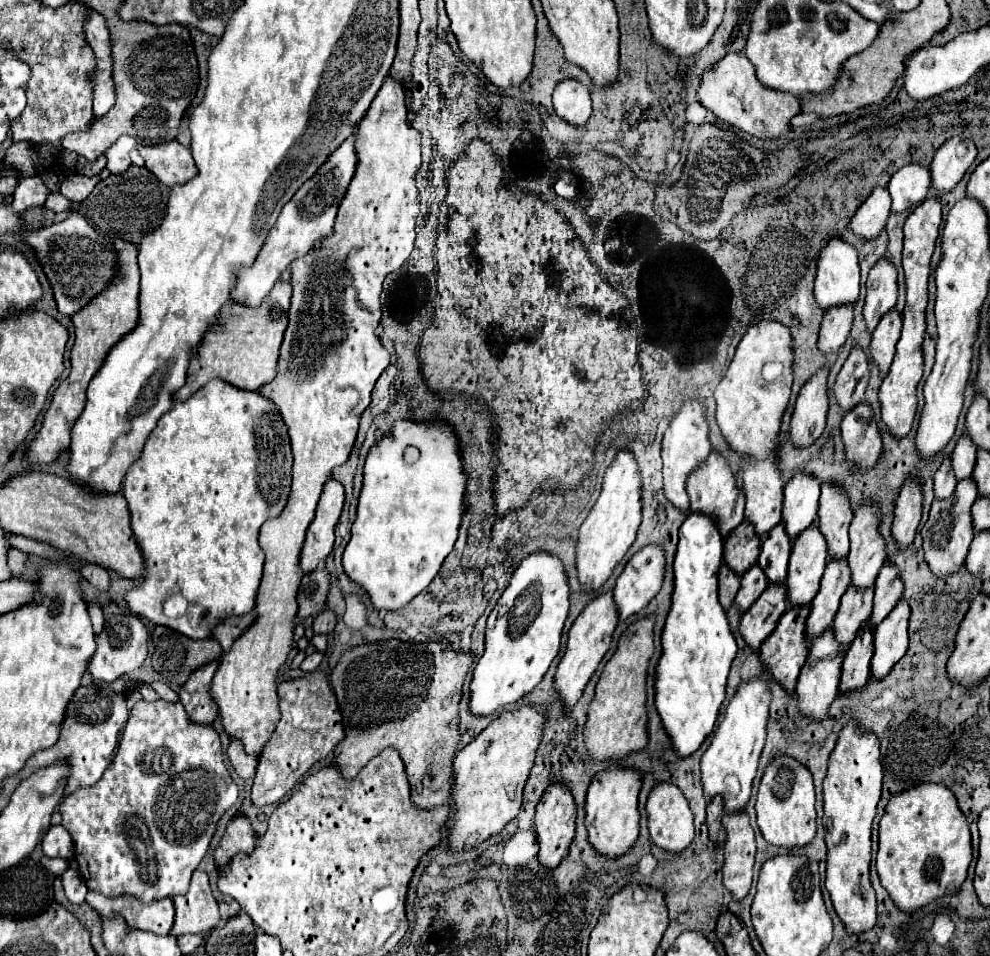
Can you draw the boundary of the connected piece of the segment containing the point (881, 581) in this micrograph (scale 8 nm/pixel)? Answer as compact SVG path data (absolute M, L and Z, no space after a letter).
M887 559L881 567L881 573L875 581L875 599L873 599L873 613L871 619L873 625L879 625L885 615L891 613L895 601L903 595L903 581L899 569Z

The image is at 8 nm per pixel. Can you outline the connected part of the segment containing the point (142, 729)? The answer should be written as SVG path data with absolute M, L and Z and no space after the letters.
M141 699L129 713L113 765L105 769L93 787L77 789L65 797L59 809L63 815L61 825L73 837L75 859L91 891L101 891L107 897L131 893L143 901L155 901L187 891L191 873L209 849L219 817L235 801L237 785L223 763L215 729L211 725L193 725L181 703L173 705L163 699L147 703Z

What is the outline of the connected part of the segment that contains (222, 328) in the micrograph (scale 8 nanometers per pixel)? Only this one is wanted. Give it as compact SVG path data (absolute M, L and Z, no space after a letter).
M277 281L269 295L263 299L259 307L243 307L237 303L229 303L219 311L219 319L213 327L209 327L207 335L201 339L201 347L195 349L193 359L187 369L187 383L173 393L173 401L183 401L191 397L201 385L205 385L215 375L227 381L237 389L257 391L265 383L273 379L279 347L283 341L283 333L287 329L287 311L291 299L291 285L285 281Z

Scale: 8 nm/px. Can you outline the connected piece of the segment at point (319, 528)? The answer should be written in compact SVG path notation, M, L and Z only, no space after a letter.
M329 477L317 505L317 515L313 519L313 525L309 527L305 549L301 551L303 553L301 567L305 569L305 573L325 563L327 555L331 553L335 543L335 525L339 521L343 501L345 501L343 485L333 477Z

